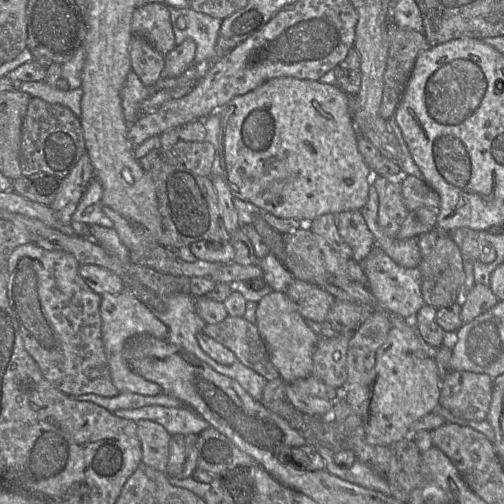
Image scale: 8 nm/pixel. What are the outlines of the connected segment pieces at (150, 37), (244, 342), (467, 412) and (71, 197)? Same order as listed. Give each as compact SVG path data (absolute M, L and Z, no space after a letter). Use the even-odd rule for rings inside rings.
M164 3L137 6L133 12L131 29L133 35L146 39L163 56L177 46L169 7Z
M228 315L219 323L206 324L203 333L231 350L243 365L251 368L267 381L280 377L270 361L256 324L243 317Z
M455 370L441 382L439 404L458 418L480 422L487 418L492 392L493 379L488 374Z
M87 153L79 159L69 174L61 180L59 190L50 204L54 214L64 225L69 226L87 185L94 178L94 169Z

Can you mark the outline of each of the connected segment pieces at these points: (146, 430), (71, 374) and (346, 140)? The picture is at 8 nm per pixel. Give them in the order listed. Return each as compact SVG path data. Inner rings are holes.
M139 420L136 425L142 448L142 463L166 473L171 435L152 420Z
M27 243L16 247L8 256L8 283L7 283L7 296L9 305L13 310L14 316L17 320L21 337L23 339L24 348L30 356L37 363L42 375L45 379L53 385L56 389L60 390L68 396L78 396L82 394L97 394L103 397L112 397L119 392L111 380L110 368L104 352L104 346L101 335L101 317L100 317L100 303L101 295L94 292L79 275L80 263L75 257L65 251L59 250L45 250L35 243Z
M294 77L273 78L258 88L233 98L215 113L220 116L219 156L223 169L223 179L234 197L250 202L261 211L268 212L278 218L292 218L303 222L303 224L312 222L324 214L337 215L345 211L361 211L368 202L373 171L366 164L358 149L358 130L351 114L351 98L337 85Z

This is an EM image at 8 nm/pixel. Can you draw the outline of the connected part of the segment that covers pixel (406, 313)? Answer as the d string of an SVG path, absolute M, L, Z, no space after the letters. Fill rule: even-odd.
M377 244L368 257L360 263L368 279L368 288L376 299L376 310L382 310L390 316L413 320L425 305L421 293L421 273L418 267L405 268L394 262Z

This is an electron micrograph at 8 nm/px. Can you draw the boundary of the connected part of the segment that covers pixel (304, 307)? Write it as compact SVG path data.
M294 279L285 291L296 310L304 319L321 324L336 298L319 286Z

